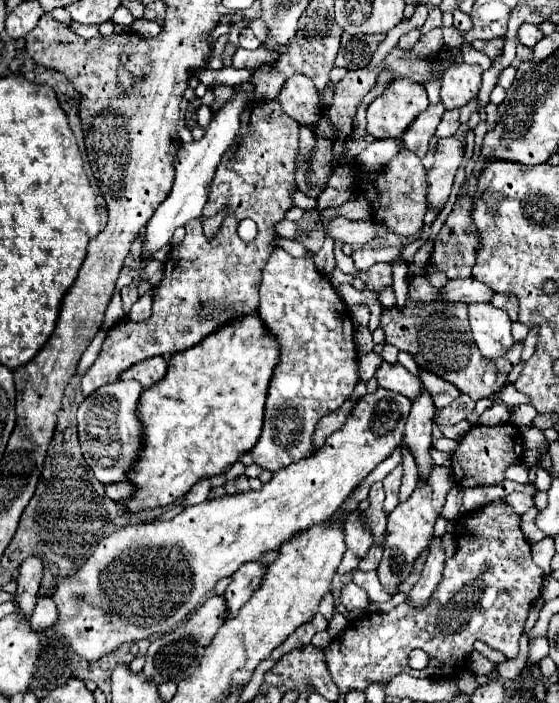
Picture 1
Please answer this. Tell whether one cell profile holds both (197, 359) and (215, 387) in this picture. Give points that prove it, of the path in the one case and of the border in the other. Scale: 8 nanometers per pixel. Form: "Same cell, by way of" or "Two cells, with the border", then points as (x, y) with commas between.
Same cell, by way of (189, 372)

